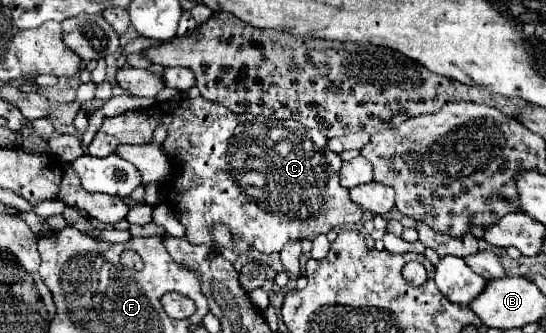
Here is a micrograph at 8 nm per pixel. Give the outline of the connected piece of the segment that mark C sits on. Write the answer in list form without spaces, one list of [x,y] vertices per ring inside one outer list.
[[[177,97],[177,99],[171,99],[171,101],[157,101],[149,109],[135,109],[135,111],[125,111],[125,113],[121,113],[117,117],[105,117],[101,129],[97,131],[97,135],[93,137],[93,141],[89,145],[89,155],[95,155],[95,157],[111,155],[117,149],[117,145],[121,145],[121,143],[129,143],[129,145],[151,143],[153,141],[153,131],[159,125],[163,125],[167,129],[167,137],[165,137],[161,147],[167,153],[167,157],[171,159],[171,163],[173,163],[171,177],[161,183],[163,185],[163,189],[161,189],[163,201],[175,211],[175,215],[181,221],[181,225],[187,229],[187,241],[191,241],[193,245],[215,245],[213,239],[209,237],[209,229],[211,229],[211,225],[221,223],[221,225],[227,225],[233,235],[239,235],[243,241],[247,241],[253,249],[257,249],[261,253],[279,253],[283,249],[283,245],[287,241],[291,241],[291,239],[299,239],[299,241],[301,239],[315,239],[317,235],[329,233],[333,227],[339,227],[343,223],[357,223],[357,221],[361,221],[363,209],[359,205],[355,205],[349,199],[349,191],[339,185],[339,169],[341,169],[343,161],[341,161],[341,157],[337,153],[327,149],[327,139],[317,129],[307,129],[307,127],[297,125],[293,121],[267,121],[265,117],[261,119],[261,117],[251,117],[251,115],[235,115],[235,113],[227,111],[223,105],[209,103],[203,97],[197,97],[197,99]]]

